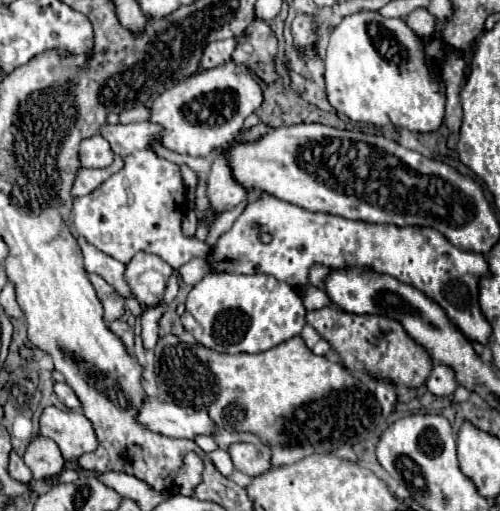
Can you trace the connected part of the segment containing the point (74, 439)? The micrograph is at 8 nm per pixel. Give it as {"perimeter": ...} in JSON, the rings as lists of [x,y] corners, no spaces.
{"perimeter":[[[49,406],[41,414],[41,436],[57,442],[63,458],[67,462],[77,462],[79,456],[93,452],[97,448],[97,438],[91,422],[85,414],[59,410]]]}

